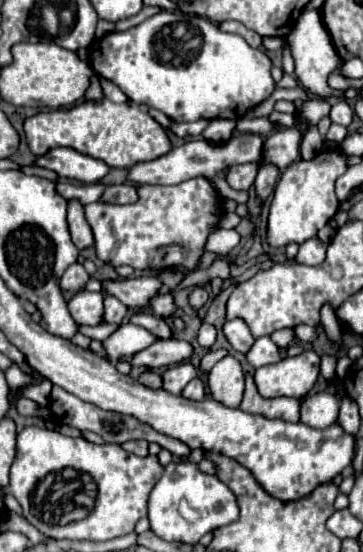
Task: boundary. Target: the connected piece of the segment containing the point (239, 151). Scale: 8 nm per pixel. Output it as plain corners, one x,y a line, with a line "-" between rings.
236,134
226,144
192,140
192,142
186,142
184,146
172,148
168,154
164,154
156,160
134,164
132,168
128,168
126,180
132,184
166,184
166,186
170,186
170,184
180,184
180,182
196,178
196,176
212,178
228,166
260,162
260,160
262,160
262,138
258,134

